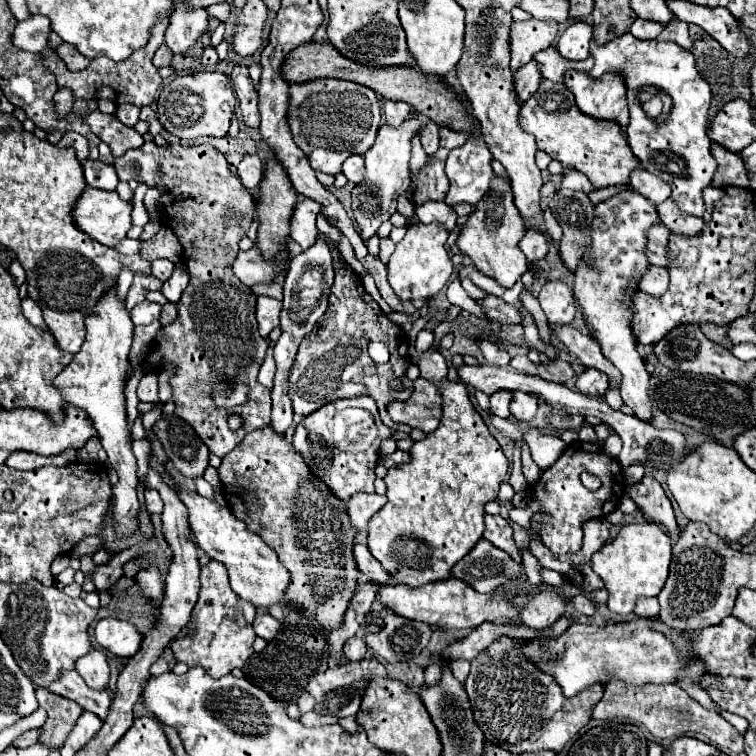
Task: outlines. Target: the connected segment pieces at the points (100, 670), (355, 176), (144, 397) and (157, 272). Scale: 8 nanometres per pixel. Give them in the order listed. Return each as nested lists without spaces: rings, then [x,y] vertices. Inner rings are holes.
[[[93,650],[93,656],[79,658],[75,664],[79,676],[87,682],[87,686],[95,690],[107,690],[109,684],[109,664],[103,650]]]
[[[349,156],[349,158],[345,160],[341,172],[343,172],[345,178],[347,178],[349,182],[353,182],[353,184],[363,182],[363,178],[365,178],[365,172],[363,172],[363,156]]]
[[[145,374],[137,386],[137,398],[141,402],[159,402],[157,396],[157,374]]]
[[[155,260],[155,262],[151,264],[151,274],[153,274],[155,278],[159,278],[161,282],[165,282],[165,280],[171,278],[173,268],[175,268],[175,264],[169,262],[169,260]]]

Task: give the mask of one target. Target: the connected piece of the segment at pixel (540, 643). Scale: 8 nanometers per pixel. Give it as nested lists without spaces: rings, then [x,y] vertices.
[[[635,618],[631,622],[609,626],[573,624],[557,640],[535,638],[525,642],[521,648],[537,668],[555,676],[567,698],[595,682],[605,684],[609,676],[619,676],[631,684],[673,684],[679,676],[703,676],[703,664],[697,660],[681,664],[673,644],[669,644],[663,634],[651,630],[647,618]]]

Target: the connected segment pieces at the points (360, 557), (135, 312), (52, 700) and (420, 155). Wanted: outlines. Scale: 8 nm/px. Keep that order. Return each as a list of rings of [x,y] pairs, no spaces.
[[[357,542],[355,548],[353,548],[353,554],[355,554],[357,566],[359,566],[359,570],[361,570],[361,574],[363,574],[365,578],[371,578],[371,580],[377,582],[377,584],[387,584],[389,574],[387,574],[387,570],[383,570],[383,566],[371,556],[367,544],[359,544],[359,542]]]
[[[141,302],[131,310],[131,320],[135,326],[139,324],[151,324],[153,320],[159,320],[161,316],[161,306],[153,304],[153,302]]]
[[[37,688],[37,702],[49,714],[47,724],[41,728],[39,742],[51,750],[59,750],[65,738],[69,736],[69,732],[73,730],[77,718],[81,716],[83,708],[79,708],[79,704],[75,704],[73,700],[53,694],[45,688]]]
[[[415,136],[415,138],[413,138],[413,154],[411,154],[411,162],[409,162],[411,174],[417,174],[417,172],[425,166],[425,160],[427,160],[427,154],[425,154],[423,148],[421,148],[419,136]]]

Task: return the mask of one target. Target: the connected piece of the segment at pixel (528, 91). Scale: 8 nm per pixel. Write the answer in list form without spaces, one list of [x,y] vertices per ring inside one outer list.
[[[529,62],[529,64],[521,66],[517,72],[513,72],[513,90],[515,90],[519,102],[525,102],[527,98],[531,98],[537,92],[539,78],[543,78],[543,76],[535,62]]]

